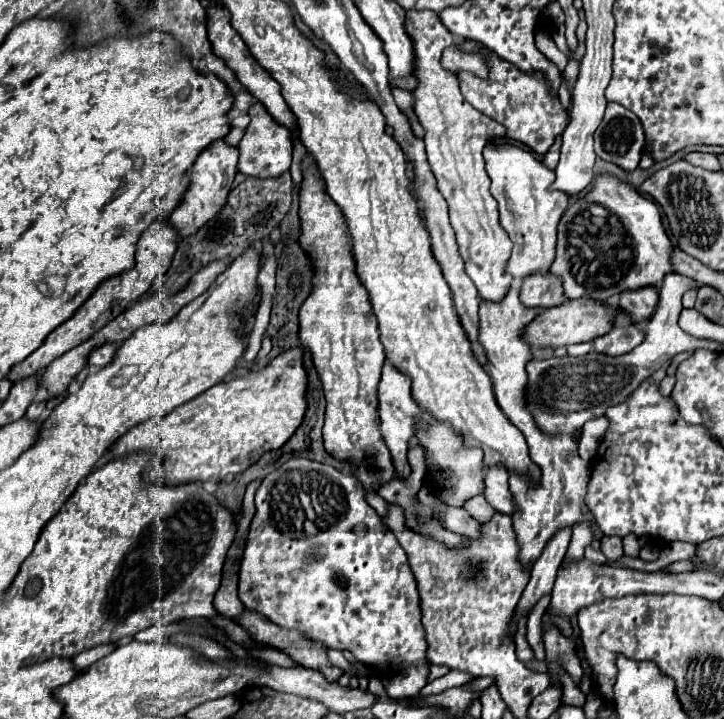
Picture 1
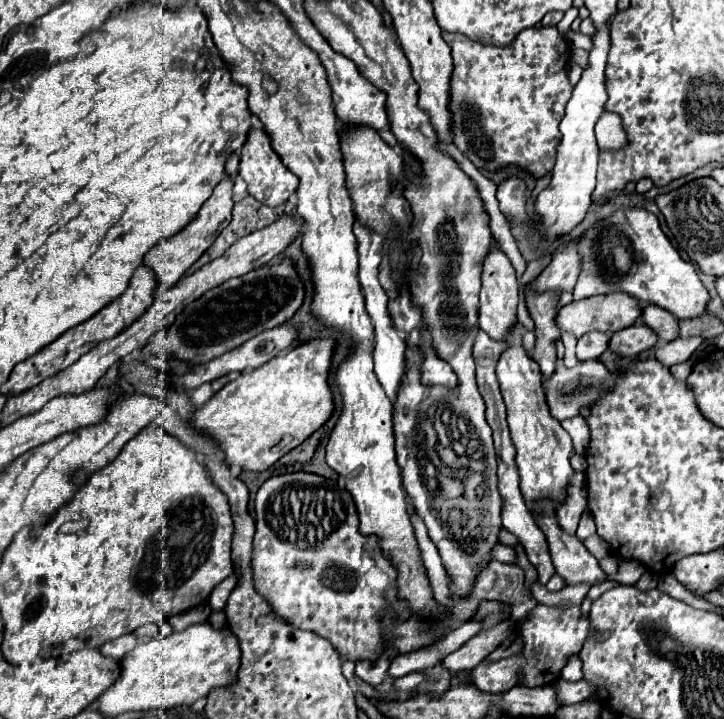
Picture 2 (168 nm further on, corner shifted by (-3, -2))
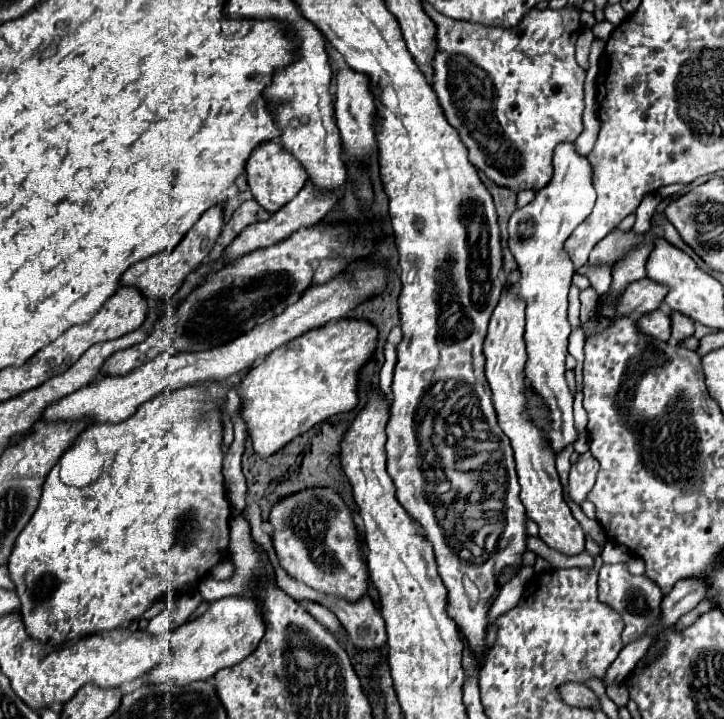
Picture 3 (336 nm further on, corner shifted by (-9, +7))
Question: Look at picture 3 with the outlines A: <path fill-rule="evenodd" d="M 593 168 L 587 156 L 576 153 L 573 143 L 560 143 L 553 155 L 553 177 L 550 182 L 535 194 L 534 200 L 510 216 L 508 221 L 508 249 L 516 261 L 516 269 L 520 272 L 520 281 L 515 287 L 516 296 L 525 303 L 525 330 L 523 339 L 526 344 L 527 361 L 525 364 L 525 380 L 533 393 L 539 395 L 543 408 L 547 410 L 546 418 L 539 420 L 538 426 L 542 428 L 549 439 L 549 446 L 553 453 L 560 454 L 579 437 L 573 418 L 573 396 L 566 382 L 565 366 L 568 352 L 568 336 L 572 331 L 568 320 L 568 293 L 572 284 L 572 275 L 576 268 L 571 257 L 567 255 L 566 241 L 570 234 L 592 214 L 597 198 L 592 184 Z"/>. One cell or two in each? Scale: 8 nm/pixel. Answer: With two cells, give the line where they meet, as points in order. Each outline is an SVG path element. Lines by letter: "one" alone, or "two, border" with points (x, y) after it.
A: one

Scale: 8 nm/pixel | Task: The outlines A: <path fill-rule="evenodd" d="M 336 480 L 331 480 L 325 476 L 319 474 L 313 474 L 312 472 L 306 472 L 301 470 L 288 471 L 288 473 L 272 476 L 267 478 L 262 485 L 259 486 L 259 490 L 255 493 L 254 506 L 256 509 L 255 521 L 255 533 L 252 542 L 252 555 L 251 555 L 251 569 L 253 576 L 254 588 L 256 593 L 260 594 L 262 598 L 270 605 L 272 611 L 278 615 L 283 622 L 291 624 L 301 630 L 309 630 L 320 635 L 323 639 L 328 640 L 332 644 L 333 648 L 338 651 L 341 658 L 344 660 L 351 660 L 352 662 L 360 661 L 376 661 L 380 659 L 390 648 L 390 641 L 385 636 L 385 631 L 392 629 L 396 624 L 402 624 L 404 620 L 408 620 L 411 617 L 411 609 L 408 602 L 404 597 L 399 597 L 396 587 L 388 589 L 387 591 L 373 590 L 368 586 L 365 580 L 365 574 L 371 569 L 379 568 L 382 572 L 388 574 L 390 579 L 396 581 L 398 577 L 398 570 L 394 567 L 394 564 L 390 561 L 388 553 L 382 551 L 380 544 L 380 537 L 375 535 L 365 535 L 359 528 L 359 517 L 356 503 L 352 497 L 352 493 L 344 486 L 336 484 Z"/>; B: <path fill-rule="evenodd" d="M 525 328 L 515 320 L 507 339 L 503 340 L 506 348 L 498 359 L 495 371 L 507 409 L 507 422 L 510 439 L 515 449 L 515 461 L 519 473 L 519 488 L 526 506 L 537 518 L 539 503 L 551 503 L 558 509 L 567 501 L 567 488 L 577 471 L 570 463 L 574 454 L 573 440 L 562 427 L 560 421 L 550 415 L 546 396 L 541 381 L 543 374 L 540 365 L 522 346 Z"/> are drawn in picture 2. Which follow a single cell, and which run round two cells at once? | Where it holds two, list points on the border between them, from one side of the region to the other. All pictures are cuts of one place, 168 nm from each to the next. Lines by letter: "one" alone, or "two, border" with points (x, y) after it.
A: one
B: one

